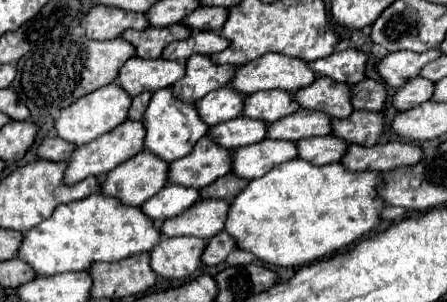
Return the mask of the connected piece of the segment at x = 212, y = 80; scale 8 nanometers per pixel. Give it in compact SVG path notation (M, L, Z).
M196 54L186 60L186 76L178 80L172 88L180 100L196 102L198 98L204 98L208 92L228 86L234 78L234 72L236 66L218 66L210 60L210 56Z

